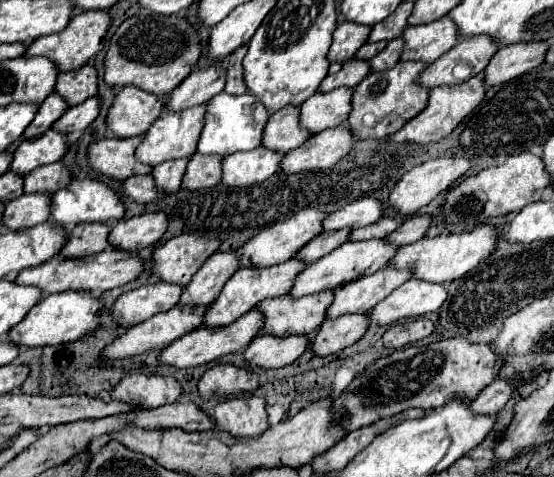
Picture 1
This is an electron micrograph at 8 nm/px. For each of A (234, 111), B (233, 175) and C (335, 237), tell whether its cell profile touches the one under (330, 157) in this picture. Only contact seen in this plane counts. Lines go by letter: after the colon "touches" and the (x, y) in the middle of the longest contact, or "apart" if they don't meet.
A: apart
B: touches (280, 162)
C: apart

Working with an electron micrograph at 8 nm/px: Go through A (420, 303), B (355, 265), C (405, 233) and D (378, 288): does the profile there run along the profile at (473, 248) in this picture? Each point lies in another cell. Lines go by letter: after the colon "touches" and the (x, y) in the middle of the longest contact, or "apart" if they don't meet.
A: touches (430, 280)
B: touches (393, 257)
C: touches (410, 242)
D: touches (403, 268)

